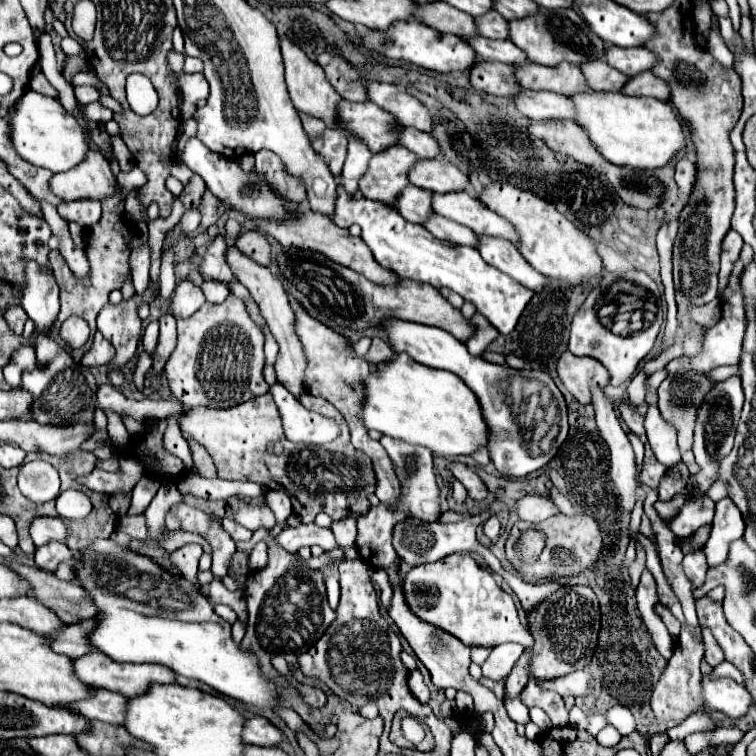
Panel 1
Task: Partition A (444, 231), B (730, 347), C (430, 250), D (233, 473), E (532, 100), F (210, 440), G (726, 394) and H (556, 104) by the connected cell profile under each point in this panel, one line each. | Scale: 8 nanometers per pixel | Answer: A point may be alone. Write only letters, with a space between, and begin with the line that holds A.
A
B
C
D F
E H
G

